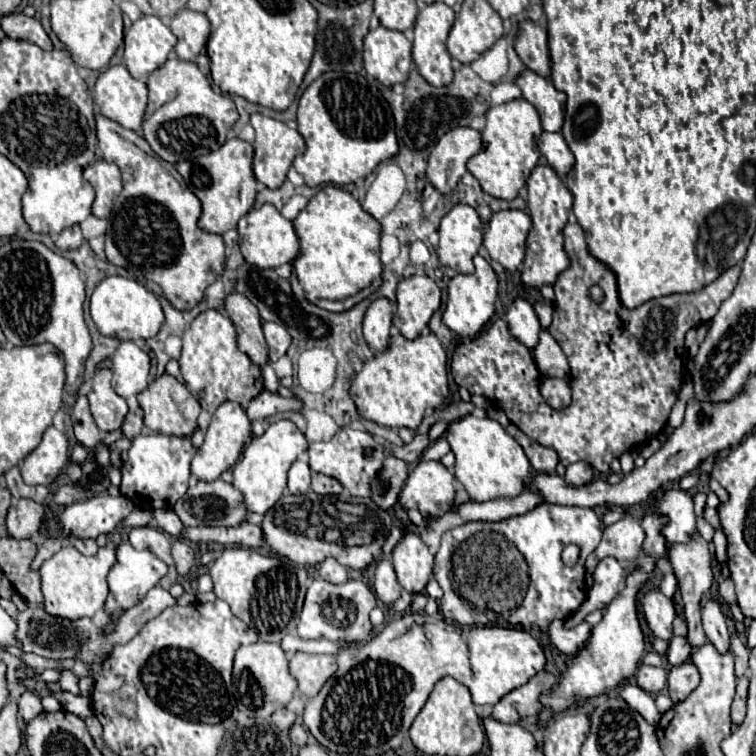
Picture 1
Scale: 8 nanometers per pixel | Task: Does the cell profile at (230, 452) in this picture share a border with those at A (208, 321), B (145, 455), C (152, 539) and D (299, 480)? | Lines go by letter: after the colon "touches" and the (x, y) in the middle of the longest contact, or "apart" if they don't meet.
A: touches (231, 401)
B: touches (190, 463)
C: apart
D: apart

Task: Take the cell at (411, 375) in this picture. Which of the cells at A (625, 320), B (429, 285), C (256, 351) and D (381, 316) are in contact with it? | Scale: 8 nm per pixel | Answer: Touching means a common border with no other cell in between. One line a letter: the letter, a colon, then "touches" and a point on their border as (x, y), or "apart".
A: touches (448, 370)
B: touches (405, 336)
C: apart
D: touches (386, 345)

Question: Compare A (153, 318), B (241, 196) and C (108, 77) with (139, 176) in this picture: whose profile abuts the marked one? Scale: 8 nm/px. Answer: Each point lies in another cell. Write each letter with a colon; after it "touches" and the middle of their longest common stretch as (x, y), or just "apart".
A: touches (138, 279)
B: touches (201, 211)
C: touches (117, 122)

